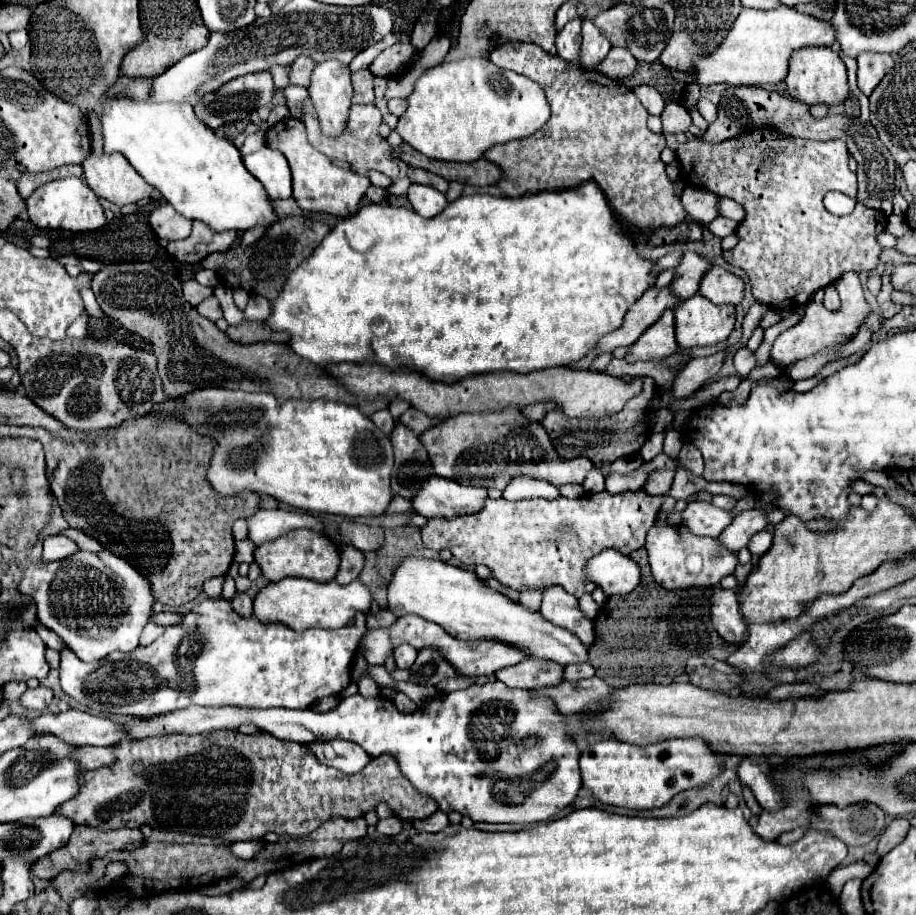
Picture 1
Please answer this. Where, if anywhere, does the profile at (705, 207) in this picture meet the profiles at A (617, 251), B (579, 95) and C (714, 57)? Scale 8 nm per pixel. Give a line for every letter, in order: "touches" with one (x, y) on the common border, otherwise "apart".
A: apart
B: touches (682, 205)
C: apart

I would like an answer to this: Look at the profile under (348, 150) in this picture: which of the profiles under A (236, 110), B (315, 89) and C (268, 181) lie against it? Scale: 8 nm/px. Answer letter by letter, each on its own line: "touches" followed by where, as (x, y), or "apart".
A: apart
B: touches (340, 131)
C: apart

